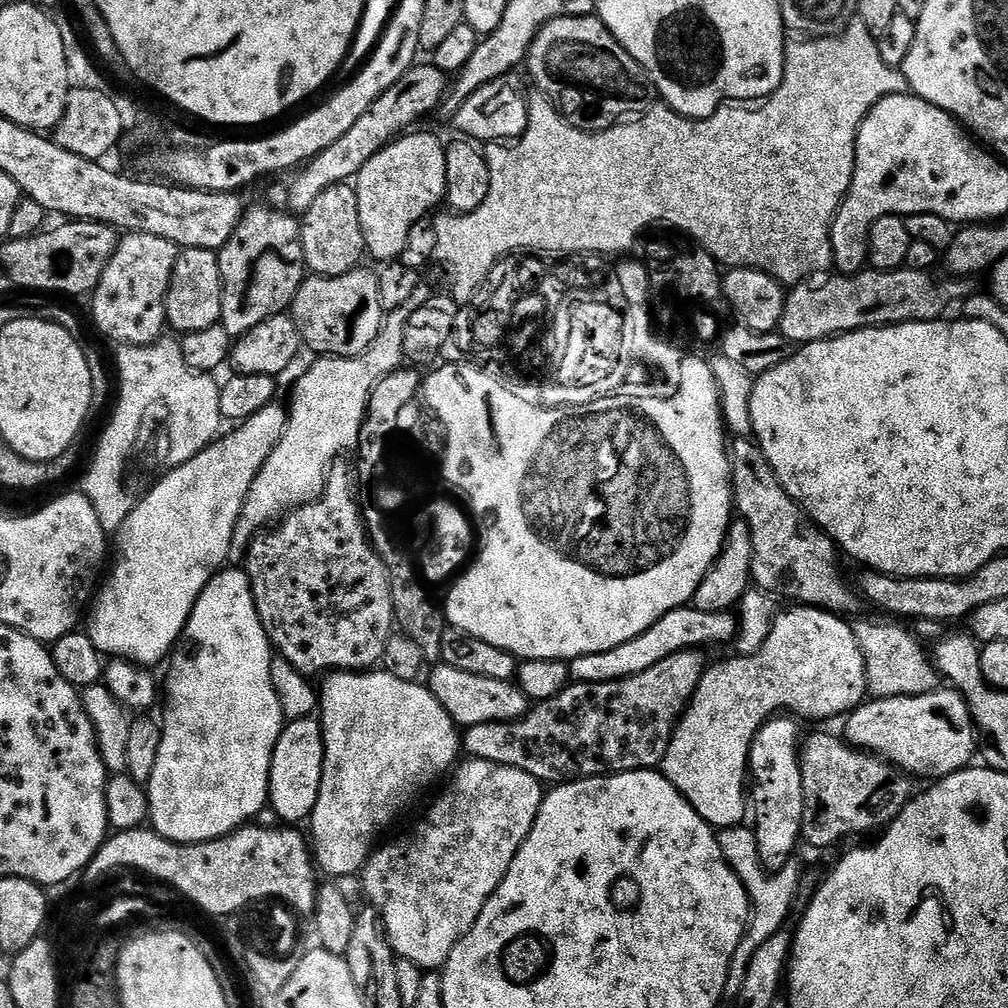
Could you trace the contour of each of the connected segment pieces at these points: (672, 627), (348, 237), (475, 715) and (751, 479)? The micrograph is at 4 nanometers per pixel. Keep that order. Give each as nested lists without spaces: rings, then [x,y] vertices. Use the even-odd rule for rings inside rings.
[[[691,606],[670,610],[650,630],[646,630],[638,638],[630,638],[630,642],[622,642],[622,646],[614,646],[614,650],[606,650],[598,654],[582,654],[570,661],[568,675],[578,684],[597,684],[598,682],[614,682],[622,678],[630,678],[634,674],[642,674],[642,670],[650,670],[662,658],[670,658],[670,654],[707,649],[707,644],[724,644],[736,639],[737,617],[732,612],[703,612]]]
[[[351,183],[330,186],[314,198],[314,206],[302,213],[300,241],[305,269],[314,276],[341,276],[361,267],[366,249],[362,238],[362,222],[358,218],[358,198]]]
[[[440,662],[427,673],[426,686],[438,698],[450,714],[452,721],[461,729],[476,726],[482,722],[506,722],[521,720],[530,707],[528,695],[519,684],[498,678],[482,678],[478,674],[466,674],[466,670],[457,670],[454,666]]]
[[[733,439],[728,461],[732,467],[735,511],[752,531],[752,580],[755,587],[777,597],[789,596],[800,606],[823,608],[837,614],[858,611],[862,597],[853,585],[852,588],[848,585],[840,569],[842,556],[836,544],[794,502],[794,498],[786,494],[755,439]]]

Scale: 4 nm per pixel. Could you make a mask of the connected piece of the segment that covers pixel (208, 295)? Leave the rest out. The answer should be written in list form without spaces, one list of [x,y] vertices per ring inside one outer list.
[[[183,249],[176,257],[170,290],[164,303],[168,315],[167,327],[171,331],[173,328],[176,334],[194,330],[210,330],[210,326],[220,322],[223,297],[219,255],[210,250]]]

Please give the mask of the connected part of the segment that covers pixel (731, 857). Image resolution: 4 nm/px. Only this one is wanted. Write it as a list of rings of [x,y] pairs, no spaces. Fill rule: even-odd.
[[[737,826],[719,829],[718,839],[722,858],[726,858],[728,865],[744,881],[744,889],[750,905],[750,923],[744,932],[742,942],[738,942],[738,950],[734,950],[734,958],[730,962],[728,971],[728,981],[724,987],[725,997],[735,998],[742,990],[742,982],[746,982],[746,970],[750,970],[750,958],[754,958],[758,946],[762,946],[762,942],[766,942],[766,938],[778,934],[778,930],[789,923],[788,920],[792,916],[792,903],[800,889],[802,868],[799,868],[799,863],[793,862],[786,865],[781,872],[765,874],[766,869],[761,866],[758,858],[756,833],[751,827]]]

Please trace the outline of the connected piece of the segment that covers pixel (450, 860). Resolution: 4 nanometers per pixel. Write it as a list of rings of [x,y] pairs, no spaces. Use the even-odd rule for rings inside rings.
[[[468,758],[457,763],[450,779],[452,781],[445,786],[444,793],[429,806],[428,820],[422,821],[409,836],[400,836],[397,840],[390,841],[389,844],[381,843],[369,856],[362,869],[364,892],[368,895],[367,903],[375,908],[380,916],[384,934],[388,938],[388,944],[392,951],[399,959],[414,962],[422,970],[443,969],[444,964],[450,958],[450,950],[454,950],[454,946],[458,946],[461,938],[472,929],[474,922],[478,922],[478,914],[482,914],[482,906],[486,906],[486,902],[494,894],[494,890],[498,890],[502,878],[506,878],[506,870],[510,870],[510,862],[514,862],[514,854],[518,854],[522,842],[530,834],[546,795],[540,781],[535,780],[530,774],[526,774],[526,770],[514,770],[514,766],[498,766],[494,762],[486,762],[485,760]]]

